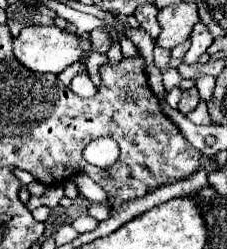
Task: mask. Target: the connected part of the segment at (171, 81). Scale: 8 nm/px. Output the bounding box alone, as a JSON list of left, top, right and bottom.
[160,65,182,99]

